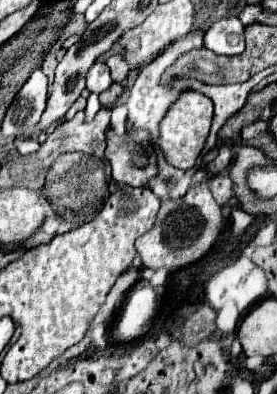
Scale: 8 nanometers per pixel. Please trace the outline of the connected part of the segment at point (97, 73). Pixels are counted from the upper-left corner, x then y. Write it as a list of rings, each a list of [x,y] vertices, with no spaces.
[[[94,63],[90,67],[90,71],[86,73],[86,89],[90,93],[102,93],[106,91],[108,87],[112,85],[112,79],[110,79],[110,73],[108,73],[108,67],[104,63]]]

